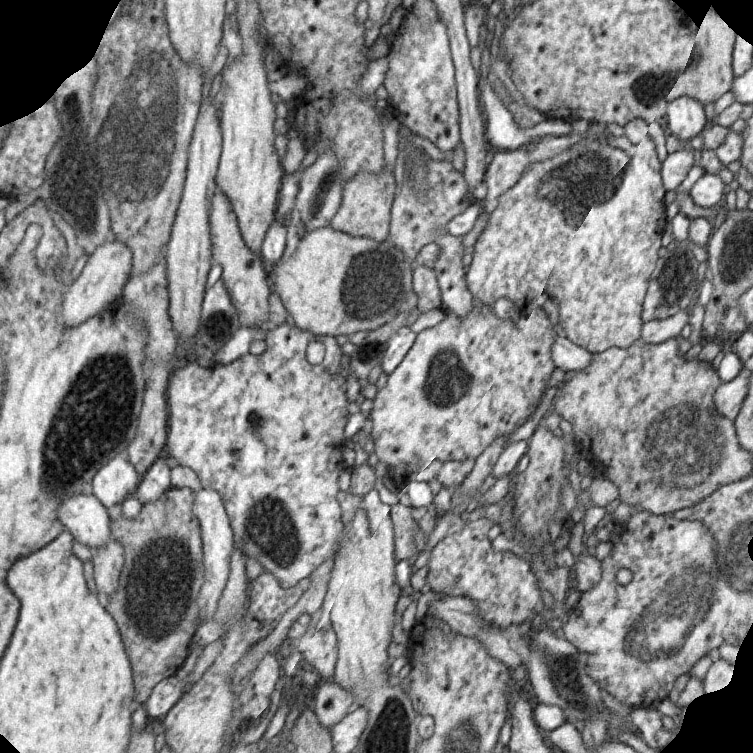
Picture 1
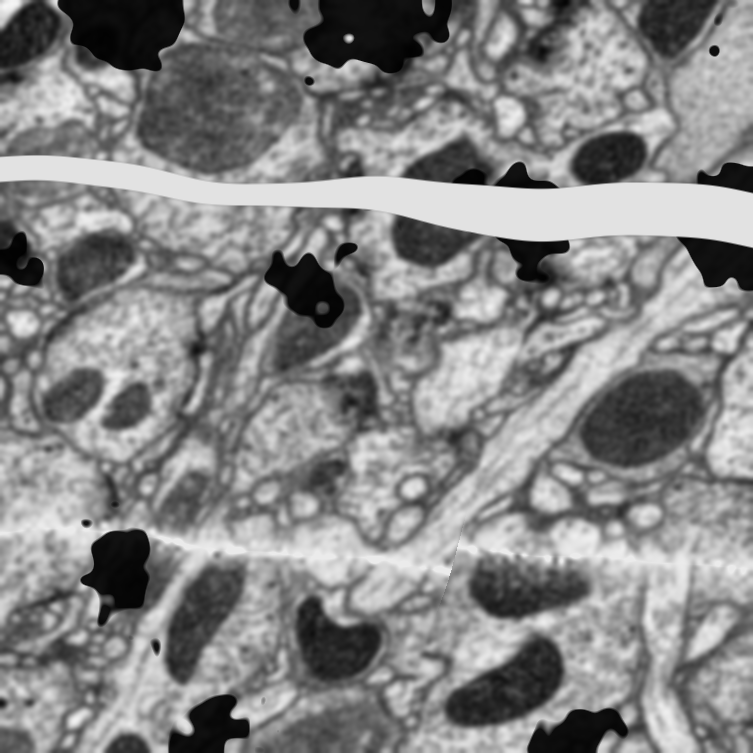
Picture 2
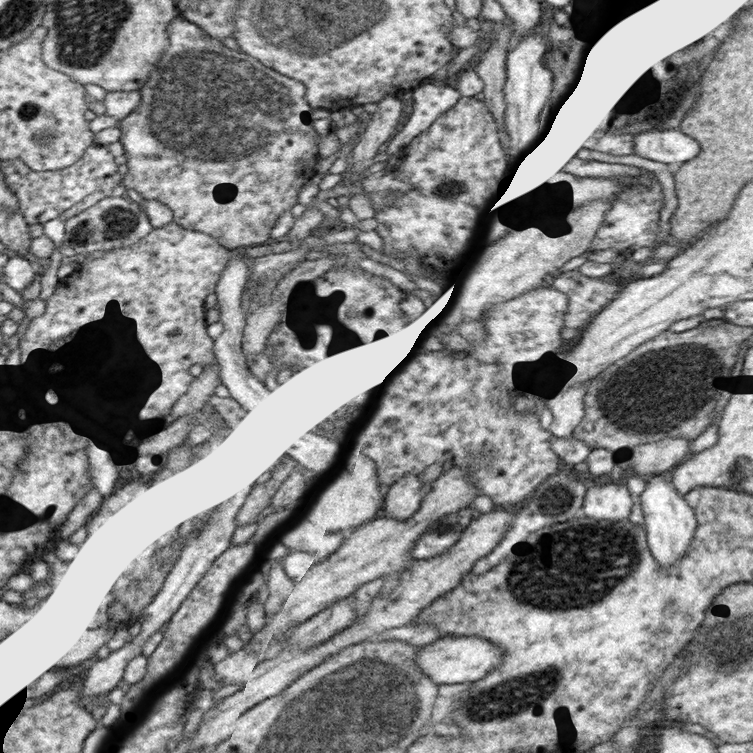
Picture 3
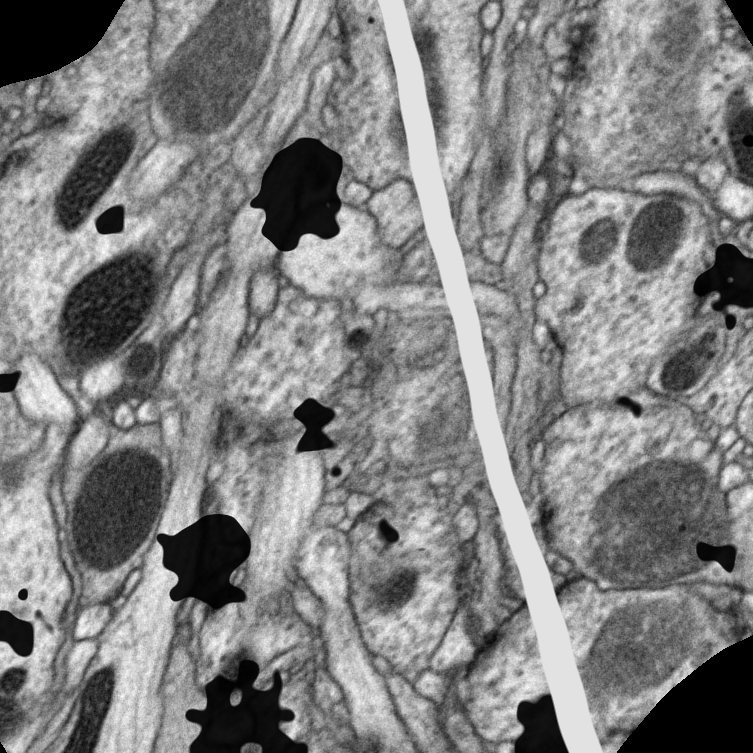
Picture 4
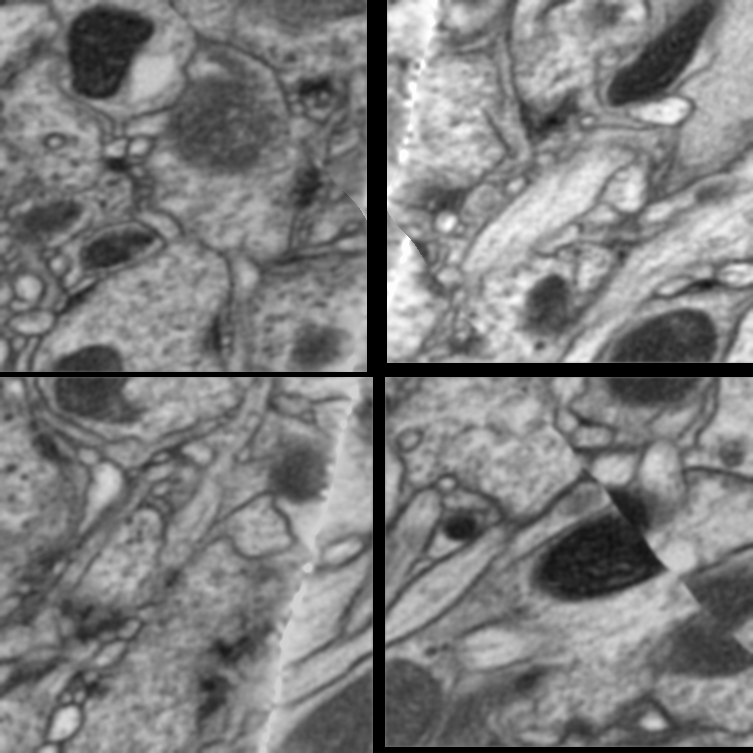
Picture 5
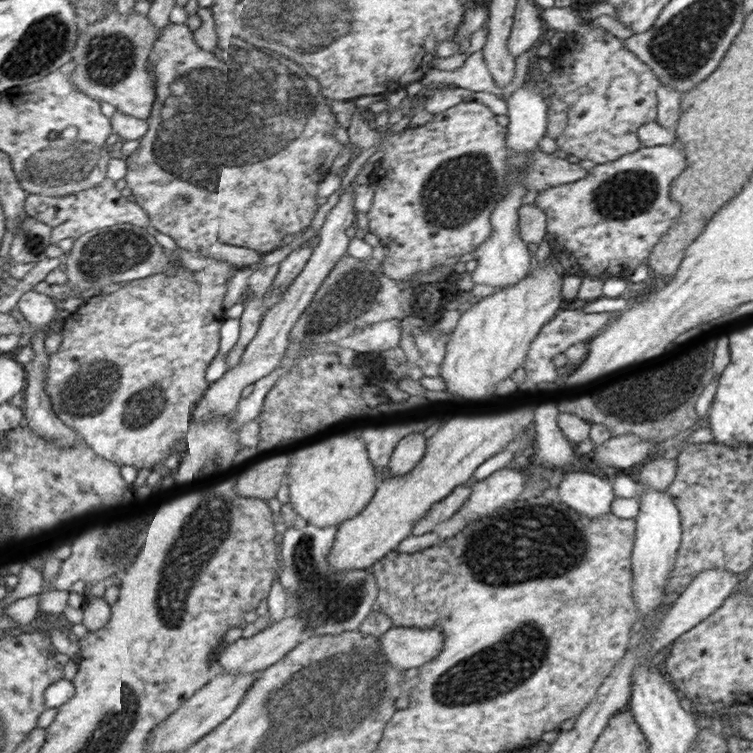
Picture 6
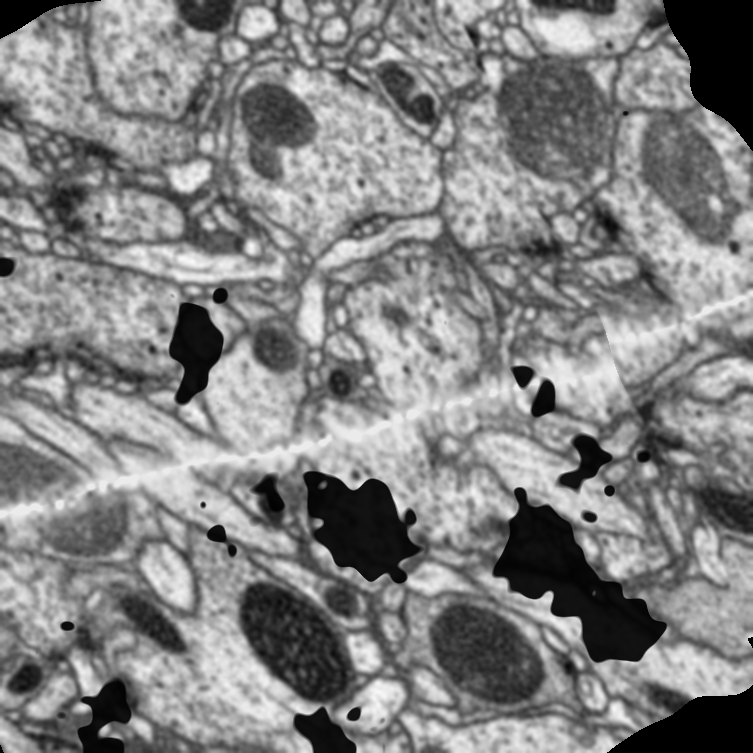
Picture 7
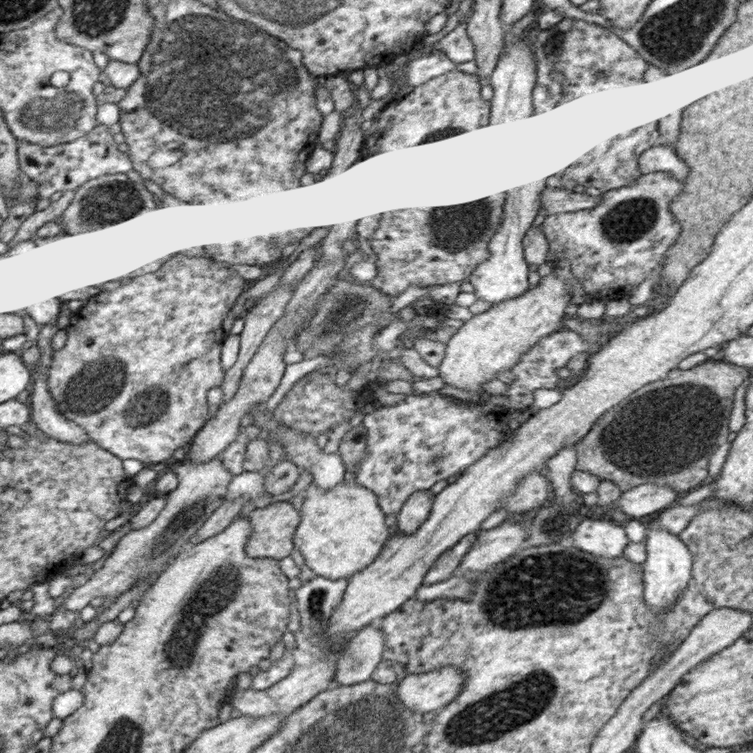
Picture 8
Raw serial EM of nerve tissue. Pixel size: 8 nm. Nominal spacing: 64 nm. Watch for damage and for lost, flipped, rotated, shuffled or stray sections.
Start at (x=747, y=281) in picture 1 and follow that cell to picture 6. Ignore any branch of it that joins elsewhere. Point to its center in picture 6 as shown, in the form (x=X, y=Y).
(x=101, y=206)

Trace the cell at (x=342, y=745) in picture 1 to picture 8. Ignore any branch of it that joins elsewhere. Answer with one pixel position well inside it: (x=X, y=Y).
(x=658, y=158)

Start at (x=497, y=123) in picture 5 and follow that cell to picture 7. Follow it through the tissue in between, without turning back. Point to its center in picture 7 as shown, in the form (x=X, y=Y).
(x=628, y=434)

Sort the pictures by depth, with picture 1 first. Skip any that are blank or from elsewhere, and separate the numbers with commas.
1, 5, 7, 3, 4, 8, 6, 2

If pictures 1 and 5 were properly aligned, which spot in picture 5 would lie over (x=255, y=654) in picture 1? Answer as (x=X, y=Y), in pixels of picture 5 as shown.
(x=647, y=237)

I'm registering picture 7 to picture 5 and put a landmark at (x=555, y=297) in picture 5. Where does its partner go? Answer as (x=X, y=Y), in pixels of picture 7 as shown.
(x=499, y=534)

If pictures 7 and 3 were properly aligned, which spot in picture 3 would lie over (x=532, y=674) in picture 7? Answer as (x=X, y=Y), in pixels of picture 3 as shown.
(x=704, y=355)

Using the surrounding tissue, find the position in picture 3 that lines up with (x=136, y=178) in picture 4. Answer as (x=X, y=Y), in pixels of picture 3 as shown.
(x=473, y=670)

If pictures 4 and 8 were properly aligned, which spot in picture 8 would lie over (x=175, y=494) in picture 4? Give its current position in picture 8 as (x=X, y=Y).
(x=601, y=404)

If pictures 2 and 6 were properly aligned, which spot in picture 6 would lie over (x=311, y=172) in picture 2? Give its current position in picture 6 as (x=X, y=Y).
(x=330, y=172)

